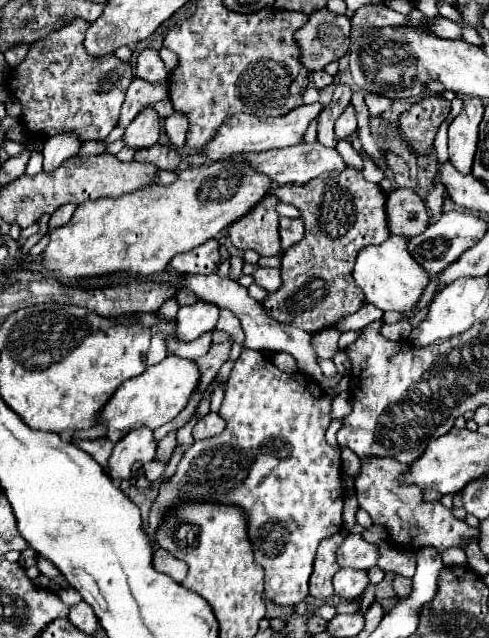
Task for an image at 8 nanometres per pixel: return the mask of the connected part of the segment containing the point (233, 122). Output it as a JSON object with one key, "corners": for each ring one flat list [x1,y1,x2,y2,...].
{"corners":[[310,103,310,105,302,105,296,107,294,111,290,111,288,115,282,117,256,117,256,115,232,115,228,117,216,131,216,139,212,139,212,143,208,143,208,147,200,149,200,153,208,159,208,161,222,161,234,155,242,155,242,153,260,153,260,151,268,151,268,149,282,149,282,147,290,147,302,141,306,127,310,125,310,121,314,117,318,117,322,111,320,103]]}

